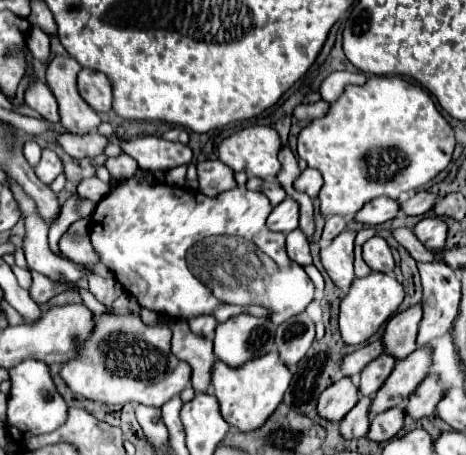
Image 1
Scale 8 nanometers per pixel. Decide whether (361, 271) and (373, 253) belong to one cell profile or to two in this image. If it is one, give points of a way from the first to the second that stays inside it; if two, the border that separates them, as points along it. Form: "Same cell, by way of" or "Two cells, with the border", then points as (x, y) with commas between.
Two cells, with the border (361, 246), (364, 261), (366, 262), (366, 265), (368, 265), (368, 267), (371, 269), (371, 272)

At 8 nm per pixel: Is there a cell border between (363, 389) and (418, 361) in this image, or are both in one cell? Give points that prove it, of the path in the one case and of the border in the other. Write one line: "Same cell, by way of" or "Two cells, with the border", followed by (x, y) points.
Two cells, with the border (373, 397), (392, 372), (395, 362)

